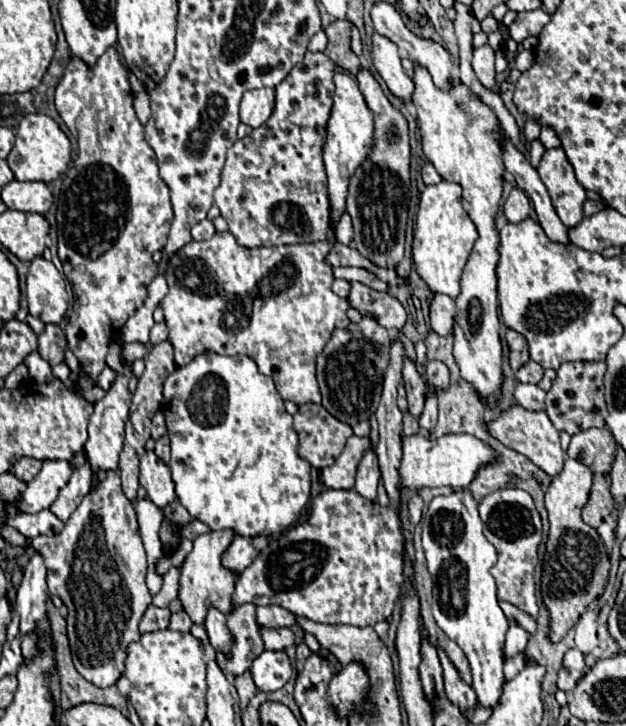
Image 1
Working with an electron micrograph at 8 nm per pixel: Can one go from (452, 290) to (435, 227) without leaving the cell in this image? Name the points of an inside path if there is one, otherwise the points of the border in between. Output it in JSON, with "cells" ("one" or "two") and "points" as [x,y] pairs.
{"cells":"one","points":[[446,263],[439,255]]}

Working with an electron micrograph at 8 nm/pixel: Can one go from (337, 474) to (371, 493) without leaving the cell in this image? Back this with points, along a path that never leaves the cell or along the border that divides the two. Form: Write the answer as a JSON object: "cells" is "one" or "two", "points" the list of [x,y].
{"cells":"two","points":[[354,488],[354,483],[356,482],[356,471],[359,462],[361,461],[363,454],[365,454],[365,450],[368,450],[370,447],[372,447]]}

